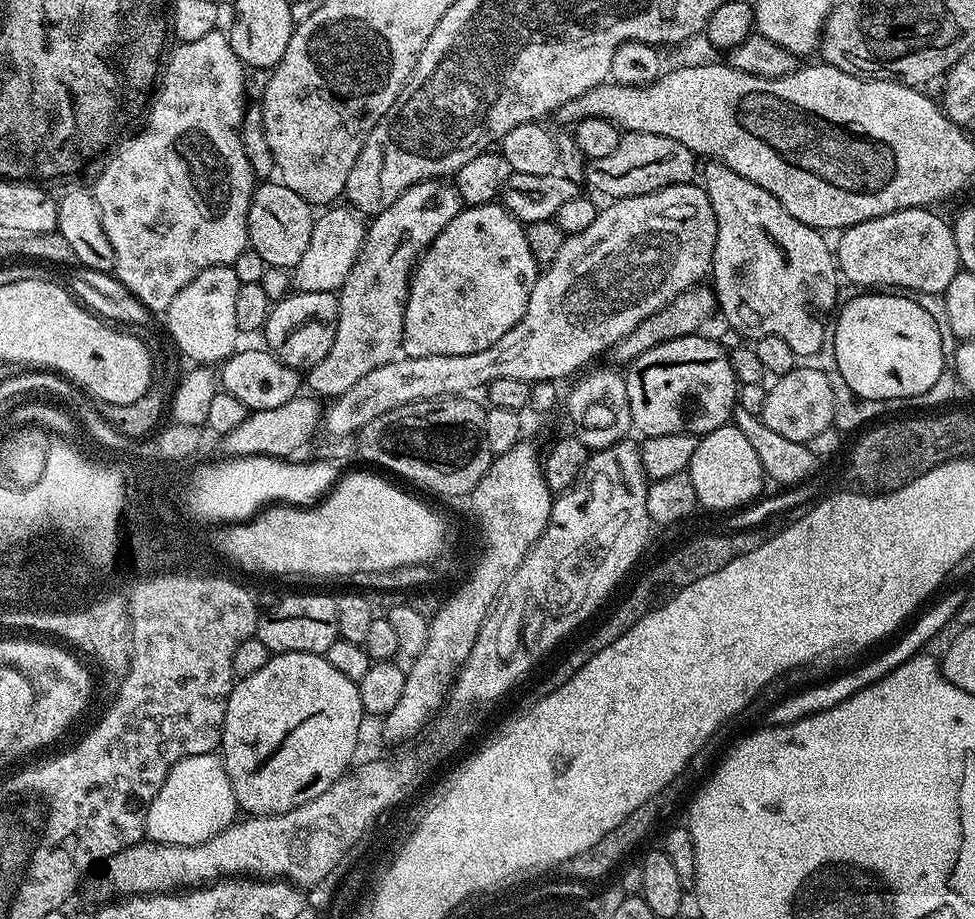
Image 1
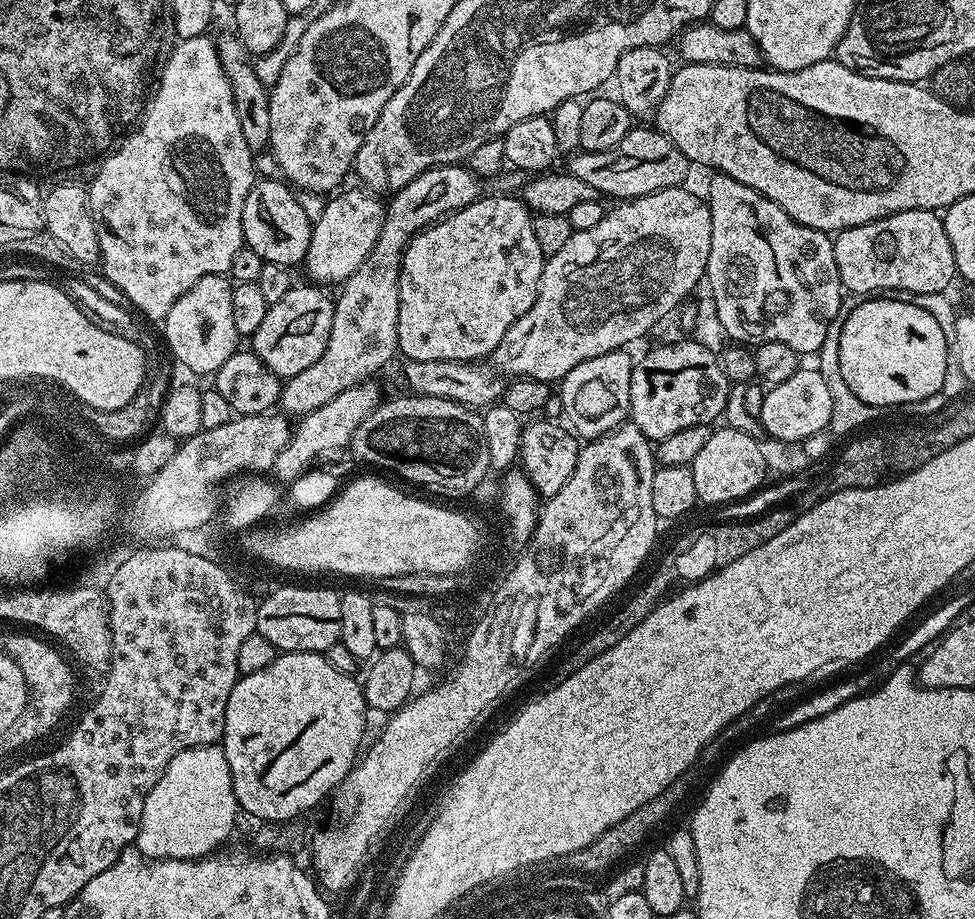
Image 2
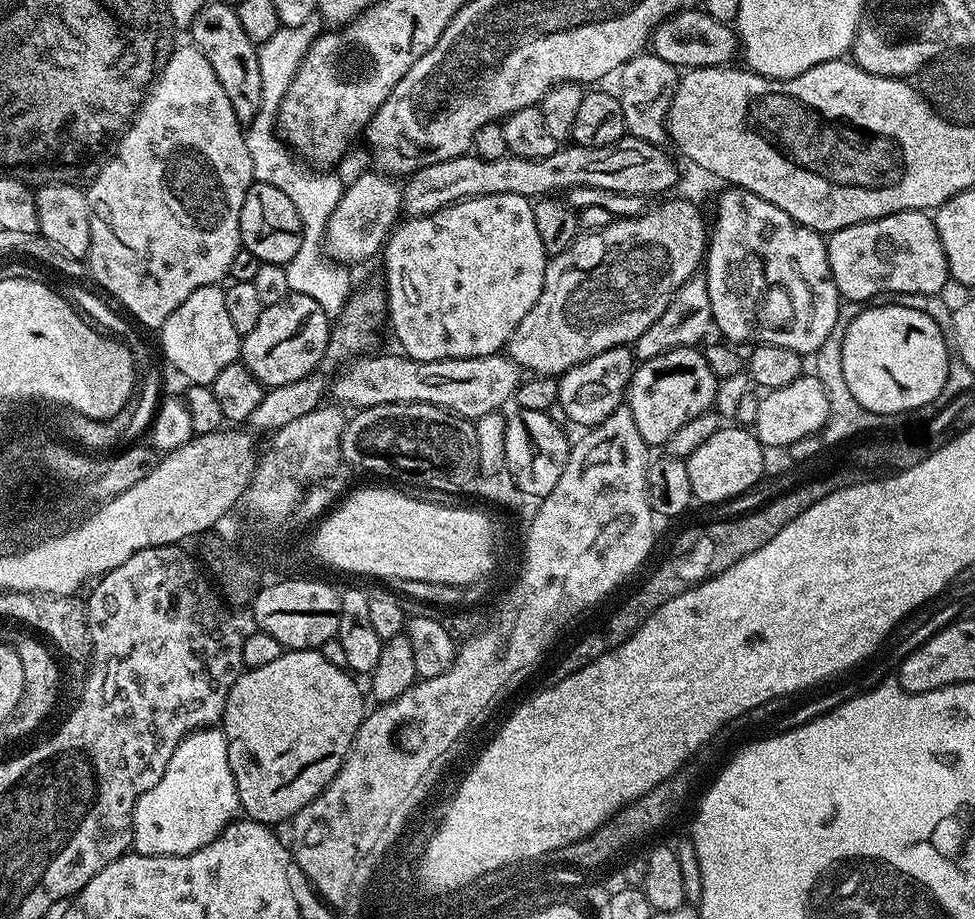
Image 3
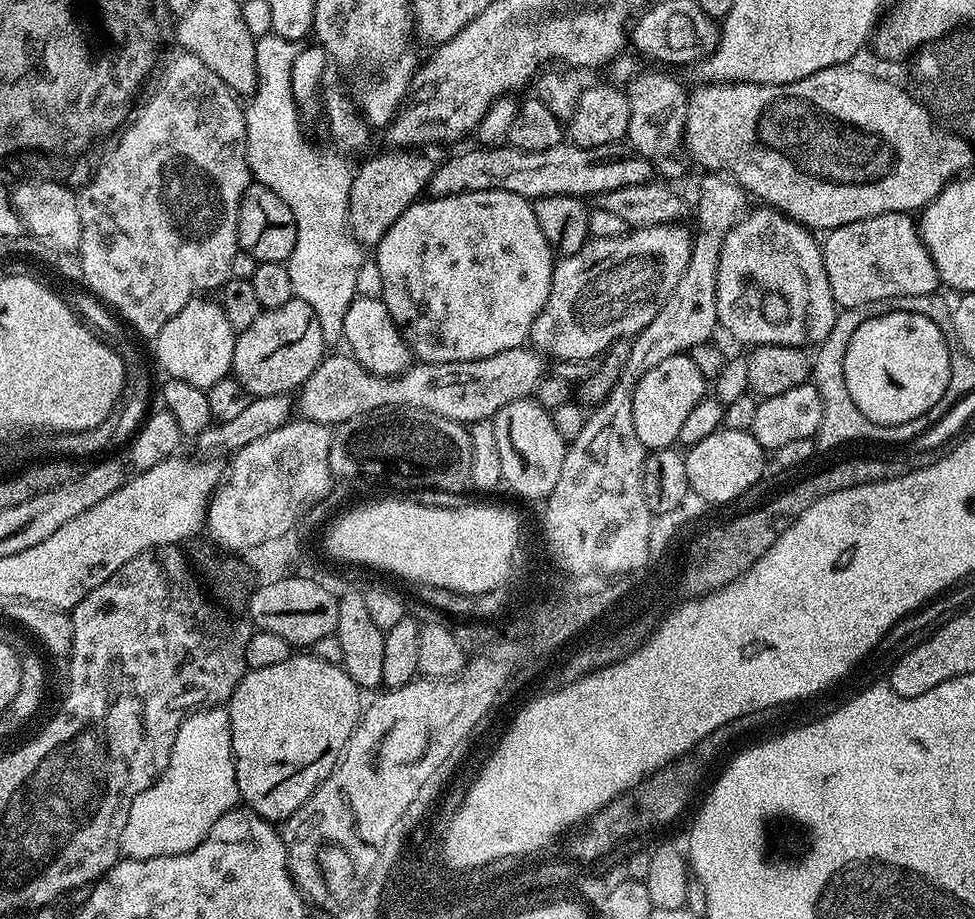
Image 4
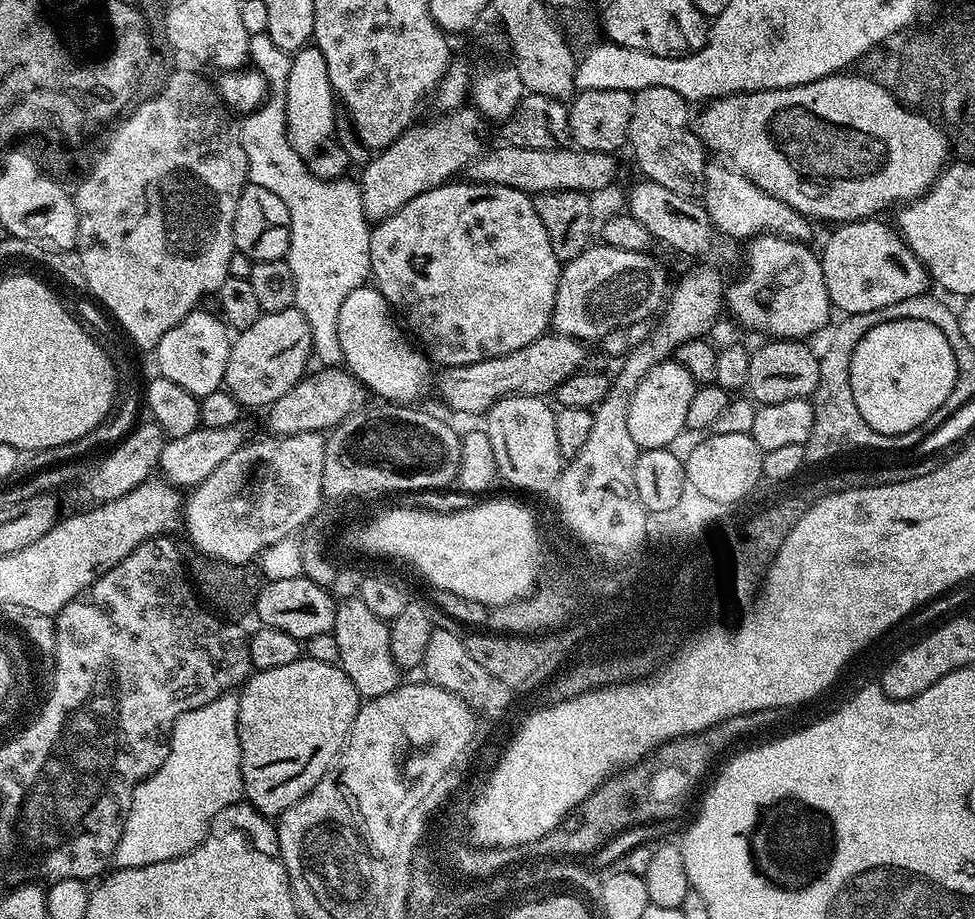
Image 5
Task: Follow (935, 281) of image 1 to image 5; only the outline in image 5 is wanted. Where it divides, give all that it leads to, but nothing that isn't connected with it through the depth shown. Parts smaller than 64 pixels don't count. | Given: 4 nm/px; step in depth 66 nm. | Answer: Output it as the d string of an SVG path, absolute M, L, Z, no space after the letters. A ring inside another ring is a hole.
M883 219L849 220L841 223L840 228L824 244L824 253L818 259L822 266L822 278L826 278L826 294L837 313L853 316L866 314L870 310L882 310L882 306L894 306L902 298L914 298L929 291L930 277L924 263L910 250L904 237L891 223L883 224Z

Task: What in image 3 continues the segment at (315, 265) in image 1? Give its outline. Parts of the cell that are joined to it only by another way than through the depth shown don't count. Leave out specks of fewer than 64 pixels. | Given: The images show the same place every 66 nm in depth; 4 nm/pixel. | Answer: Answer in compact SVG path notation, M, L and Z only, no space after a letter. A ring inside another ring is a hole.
M379 170L371 171L362 173L352 185L343 189L325 228L323 251L345 266L360 264L375 252L377 255L388 243L392 229L402 216L404 193L401 181Z

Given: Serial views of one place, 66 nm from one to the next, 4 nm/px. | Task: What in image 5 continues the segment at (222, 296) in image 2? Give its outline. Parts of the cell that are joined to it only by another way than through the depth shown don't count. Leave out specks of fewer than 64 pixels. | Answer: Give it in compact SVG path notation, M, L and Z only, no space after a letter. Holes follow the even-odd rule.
M197 310L186 314L178 326L166 330L156 343L156 369L159 375L170 378L170 382L178 382L182 390L188 390L197 398L221 391L226 370L226 358L232 349L230 329L215 311Z

